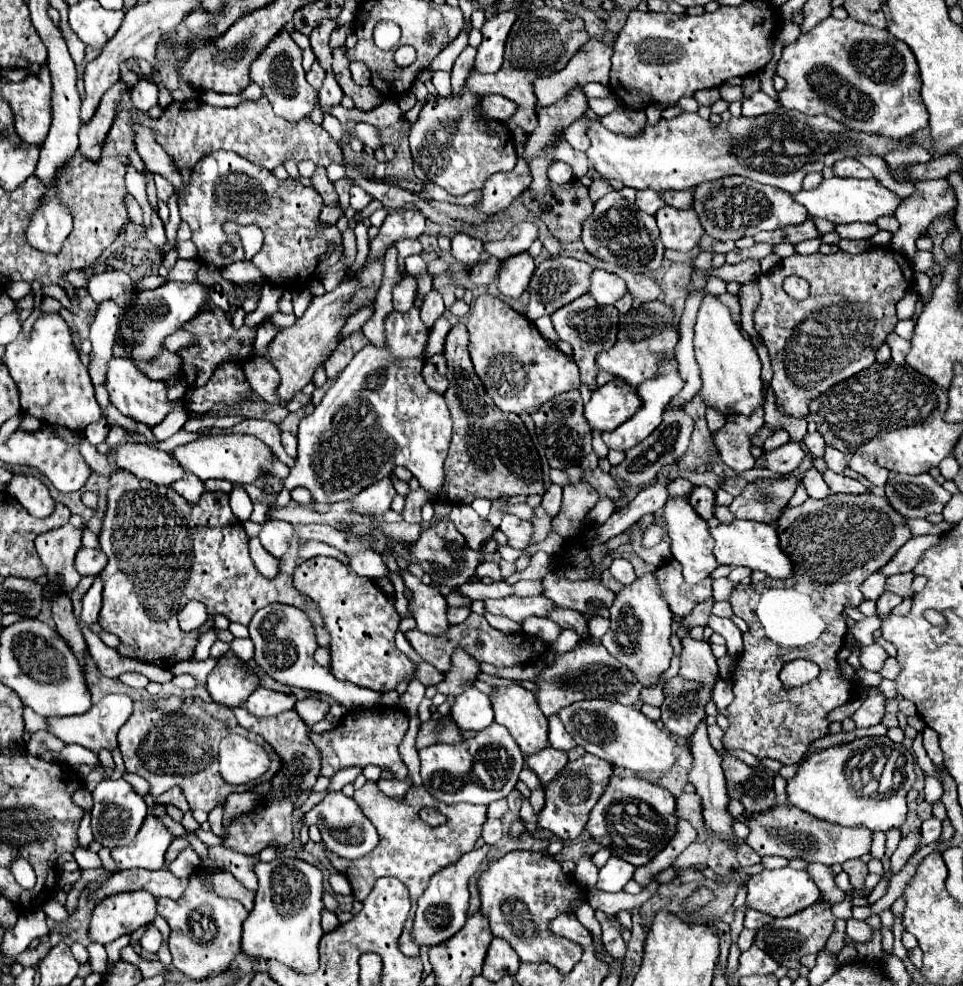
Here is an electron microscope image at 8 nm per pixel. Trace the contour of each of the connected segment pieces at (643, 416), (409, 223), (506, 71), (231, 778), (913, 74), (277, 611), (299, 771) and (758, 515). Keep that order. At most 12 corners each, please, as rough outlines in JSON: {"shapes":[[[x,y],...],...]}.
{"shapes":[[[675,359],[637,387],[643,409],[603,433],[609,449],[627,451],[663,421],[683,387]],[[391,211],[369,243],[369,259],[385,257],[401,239],[425,231],[419,211]],[[543,7],[519,13],[499,73],[471,73],[481,95],[515,101],[509,129],[533,133],[531,81],[561,71],[587,43],[583,21]],[[227,735],[219,773],[229,785],[259,779],[271,761],[247,737]],[[827,17],[783,49],[779,103],[849,129],[929,123],[913,51]],[[267,605],[249,623],[255,661],[277,681],[347,709],[381,705],[313,653],[309,617]],[[295,709],[235,717],[263,735],[283,763],[265,807],[225,829],[225,847],[257,855],[293,839],[295,799],[307,795],[321,757]],[[817,431],[809,453],[781,479],[757,479],[729,505],[737,519],[775,523],[813,459],[825,453]]]}

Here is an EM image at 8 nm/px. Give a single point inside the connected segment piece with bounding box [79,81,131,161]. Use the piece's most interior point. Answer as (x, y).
(91, 136)

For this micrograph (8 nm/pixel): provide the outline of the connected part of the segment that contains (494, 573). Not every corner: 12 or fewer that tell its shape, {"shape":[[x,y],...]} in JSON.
{"shape":[[481,563],[477,567],[479,579],[503,579],[497,563]]}

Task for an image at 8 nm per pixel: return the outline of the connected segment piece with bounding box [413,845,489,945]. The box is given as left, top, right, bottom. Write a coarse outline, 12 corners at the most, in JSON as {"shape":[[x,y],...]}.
{"shape":[[487,845],[439,871],[419,899],[413,937],[439,945],[467,921],[469,879]]}

